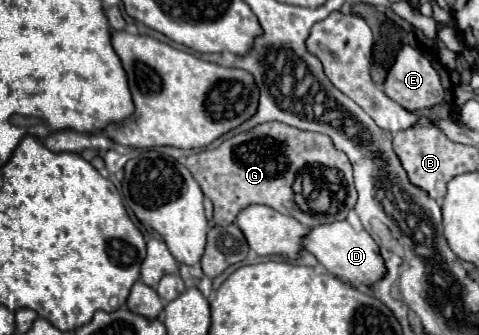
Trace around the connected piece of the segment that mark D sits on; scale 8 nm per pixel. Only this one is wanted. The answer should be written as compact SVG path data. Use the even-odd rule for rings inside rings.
M356 214L353 215L353 224L344 220L312 227L308 231L308 235L302 239L302 245L324 265L324 269L328 273L332 273L336 277L344 277L354 285L368 287L386 273L376 241L370 237L368 231L365 231Z

